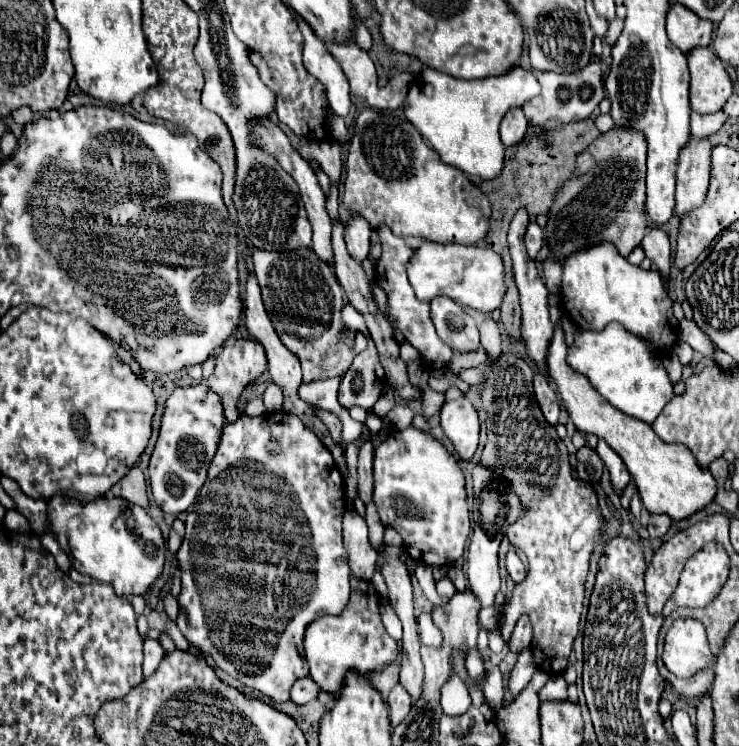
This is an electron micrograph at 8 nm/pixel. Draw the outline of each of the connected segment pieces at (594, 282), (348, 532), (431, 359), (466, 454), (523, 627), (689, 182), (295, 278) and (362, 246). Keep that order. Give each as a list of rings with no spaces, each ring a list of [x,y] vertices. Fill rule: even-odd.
[[[599,242],[565,258],[561,282],[563,310],[575,328],[599,332],[607,324],[619,322],[629,332],[651,340],[665,352],[677,342],[679,326],[671,310],[673,300],[661,282],[661,274],[655,274],[655,270],[643,270],[625,256],[619,256],[613,242]]]
[[[349,508],[343,516],[343,544],[347,550],[347,562],[351,574],[369,580],[379,560],[379,550],[369,540],[369,528],[363,516]]]
[[[379,228],[379,240],[381,240],[381,246],[383,246],[383,254],[375,266],[375,282],[387,292],[387,298],[389,298],[389,316],[391,320],[399,326],[399,330],[405,334],[405,338],[421,352],[423,356],[423,362],[429,366],[429,368],[445,368],[451,360],[451,350],[439,340],[437,332],[435,332],[435,326],[431,322],[431,316],[429,316],[429,304],[427,302],[421,302],[415,298],[415,292],[407,280],[407,272],[405,272],[405,264],[409,262],[411,254],[413,254],[413,248],[409,248],[403,238],[397,238],[391,234],[389,228]]]
[[[465,398],[445,402],[441,408],[441,428],[453,442],[461,460],[471,460],[479,442],[479,418]]]
[[[521,616],[517,620],[517,626],[513,630],[513,636],[511,636],[508,642],[509,648],[511,650],[517,650],[517,652],[521,652],[523,648],[529,648],[531,646],[532,634],[533,629],[529,616]]]
[[[689,140],[679,154],[675,214],[681,218],[699,208],[709,190],[711,172],[711,144],[709,140]]]
[[[311,248],[293,252],[253,250],[253,268],[261,284],[265,310],[273,322],[273,328],[277,330],[281,342],[301,362],[303,382],[341,376],[357,350],[339,340],[339,330],[343,326],[343,288],[335,280],[333,268],[323,262]]]
[[[351,216],[351,222],[347,226],[347,250],[349,254],[357,260],[363,262],[369,256],[369,236],[371,236],[371,226],[361,218],[361,216]]]

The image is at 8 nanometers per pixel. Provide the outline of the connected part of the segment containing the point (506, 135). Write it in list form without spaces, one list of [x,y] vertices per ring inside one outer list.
[[[515,108],[515,112],[509,112],[503,118],[501,124],[501,142],[505,148],[511,148],[519,144],[527,134],[527,118],[521,108]]]

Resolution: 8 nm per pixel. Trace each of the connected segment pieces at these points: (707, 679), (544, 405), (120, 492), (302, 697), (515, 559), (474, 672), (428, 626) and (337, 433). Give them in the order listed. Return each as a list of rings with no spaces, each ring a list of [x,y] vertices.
[[[661,656],[657,658],[657,664],[659,664],[659,672],[661,672],[661,676],[663,676],[663,678],[673,686],[673,690],[679,692],[685,700],[701,700],[701,698],[703,698],[705,694],[709,694],[709,690],[713,688],[713,680],[715,680],[715,676],[713,676],[711,670],[701,670],[701,672],[697,672],[693,678],[689,678],[689,680],[681,680],[681,678],[673,676],[673,674],[665,668]]]
[[[537,372],[533,384],[535,384],[537,402],[539,402],[539,406],[541,406],[543,414],[545,414],[545,418],[547,418],[547,422],[549,422],[549,424],[557,424],[561,406],[559,406],[557,392],[555,392],[555,388],[551,386],[551,380],[547,378],[547,374],[543,376],[543,372]]]
[[[133,466],[131,472],[127,472],[113,488],[111,494],[121,496],[125,500],[131,500],[133,504],[139,504],[143,508],[147,508],[147,492],[145,492],[145,478],[143,472]]]
[[[309,676],[299,678],[291,688],[291,702],[293,704],[307,704],[317,698],[317,692],[319,692],[319,686]]]
[[[511,548],[511,550],[507,552],[507,556],[505,556],[505,564],[507,564],[507,572],[509,572],[509,576],[513,578],[513,582],[519,584],[519,582],[525,578],[525,566],[523,566],[521,558],[517,556],[517,552],[515,552],[513,548]]]
[[[473,650],[473,652],[467,654],[465,666],[467,666],[467,672],[469,672],[469,676],[471,676],[473,680],[475,680],[475,678],[481,678],[481,676],[485,674],[485,670],[483,670],[483,660],[481,660],[479,650]]]
[[[427,612],[417,616],[417,630],[421,636],[421,644],[427,644],[427,646],[439,646],[441,644],[439,630],[435,630],[435,624],[431,622],[431,616]]]
[[[313,408],[313,410],[315,410],[315,416],[317,416],[319,420],[323,420],[323,424],[327,426],[331,438],[333,438],[335,442],[339,442],[339,440],[341,440],[341,422],[339,422],[339,418],[337,418],[335,414],[327,412],[327,410],[321,410],[321,408]]]

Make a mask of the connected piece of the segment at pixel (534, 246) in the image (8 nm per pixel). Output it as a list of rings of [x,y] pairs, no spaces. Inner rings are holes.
[[[531,222],[529,228],[527,228],[527,234],[525,234],[525,246],[527,246],[529,256],[531,256],[533,260],[537,260],[537,254],[539,254],[541,246],[543,246],[543,230],[541,230],[535,222]]]

